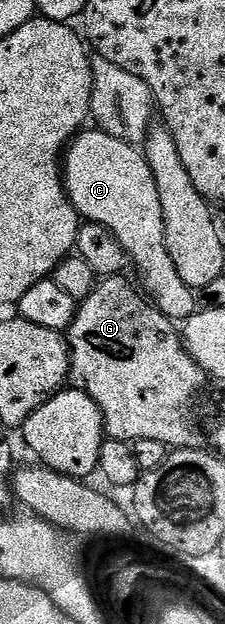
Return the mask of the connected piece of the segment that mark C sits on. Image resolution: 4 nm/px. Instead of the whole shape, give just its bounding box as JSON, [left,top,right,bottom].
[63,130,199,322]

